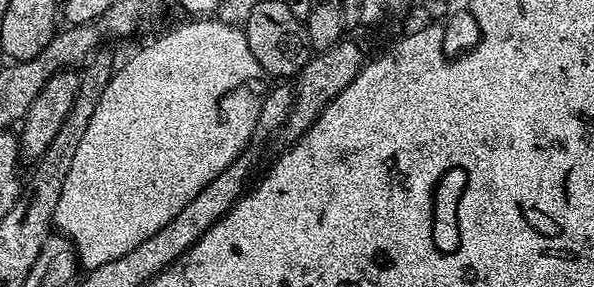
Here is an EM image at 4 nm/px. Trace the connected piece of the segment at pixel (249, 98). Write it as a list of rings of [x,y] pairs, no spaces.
[[[185,20],[182,26],[177,26],[174,30],[166,32],[162,38],[154,40],[150,46],[145,46],[125,67],[118,69],[113,78],[107,84],[103,97],[99,100],[99,105],[95,107],[95,113],[91,115],[91,124],[87,124],[87,132],[83,132],[83,141],[75,152],[75,157],[71,163],[71,172],[63,180],[63,192],[59,192],[59,204],[55,208],[53,225],[60,233],[66,235],[73,247],[77,249],[78,263],[86,271],[99,268],[99,264],[107,264],[111,260],[119,260],[119,256],[127,256],[131,248],[139,248],[147,236],[159,232],[171,220],[171,216],[176,216],[187,208],[187,203],[195,200],[227,164],[231,164],[249,145],[251,136],[255,132],[255,120],[259,120],[261,105],[267,93],[267,75],[265,69],[255,60],[251,48],[245,39],[244,29],[228,26],[225,22],[213,22],[217,20]]]

